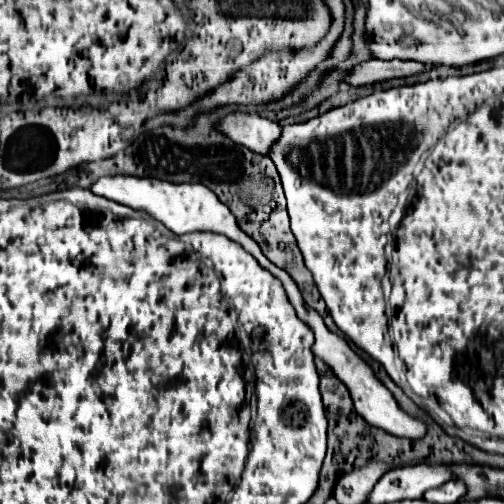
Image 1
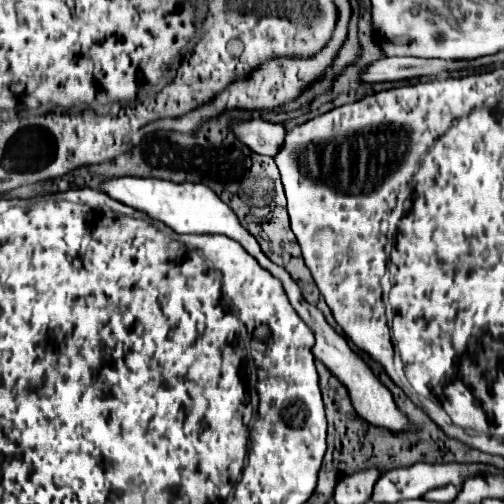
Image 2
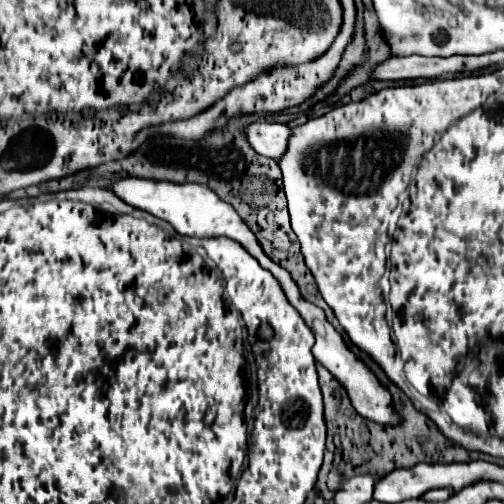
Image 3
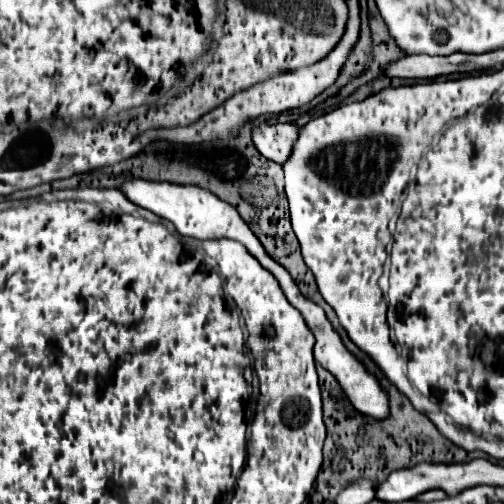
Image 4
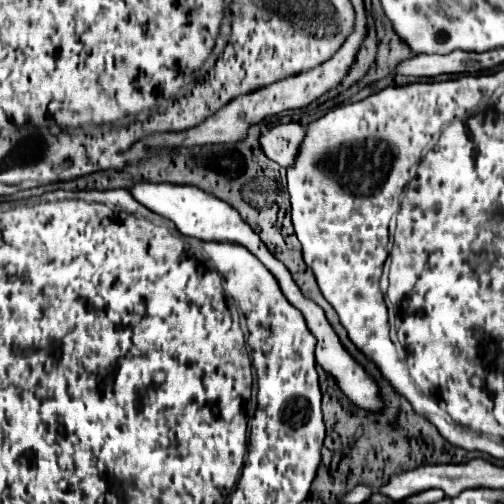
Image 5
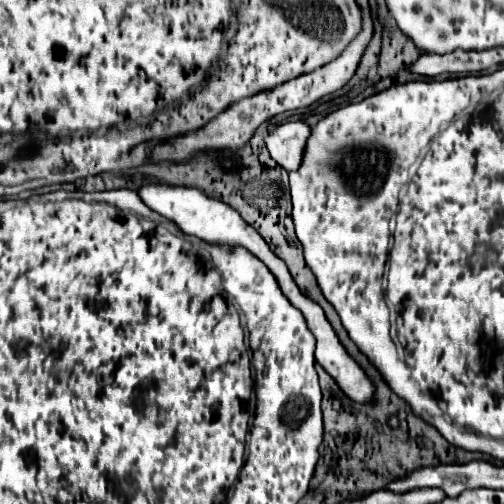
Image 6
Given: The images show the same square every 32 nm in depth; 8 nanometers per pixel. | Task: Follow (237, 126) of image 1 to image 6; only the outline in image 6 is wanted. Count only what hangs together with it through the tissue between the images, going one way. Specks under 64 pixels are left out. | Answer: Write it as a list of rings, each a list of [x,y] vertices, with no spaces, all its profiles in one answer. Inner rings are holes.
[[[306,122],[282,124],[268,134],[266,138],[268,152],[284,170],[292,172],[294,168],[300,166],[300,160],[304,156],[304,144],[310,134],[312,128]]]

